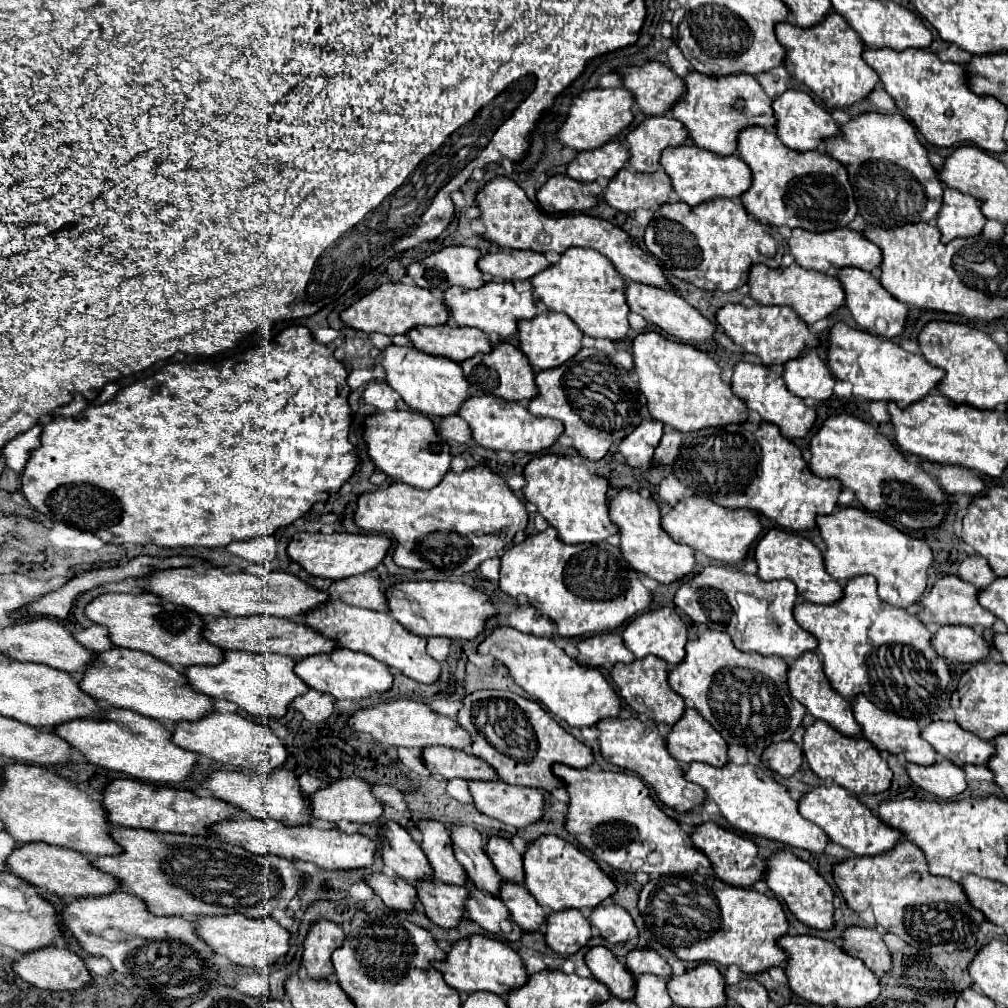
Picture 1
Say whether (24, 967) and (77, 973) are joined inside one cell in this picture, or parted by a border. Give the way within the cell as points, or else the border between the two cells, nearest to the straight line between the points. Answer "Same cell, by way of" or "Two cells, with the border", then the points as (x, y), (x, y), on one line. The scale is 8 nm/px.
Same cell, by way of (71, 966)

